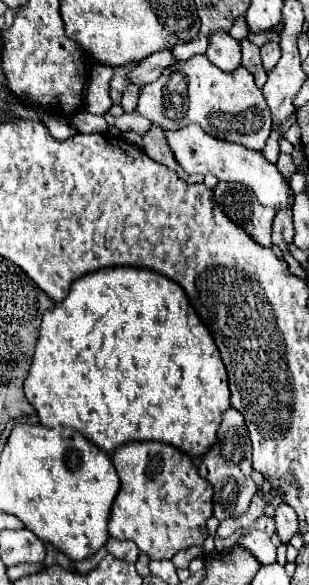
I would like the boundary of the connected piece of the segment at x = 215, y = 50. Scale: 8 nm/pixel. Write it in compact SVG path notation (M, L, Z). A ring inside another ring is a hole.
M217 32L209 36L209 48L205 56L223 72L233 72L241 64L241 46L227 32Z

